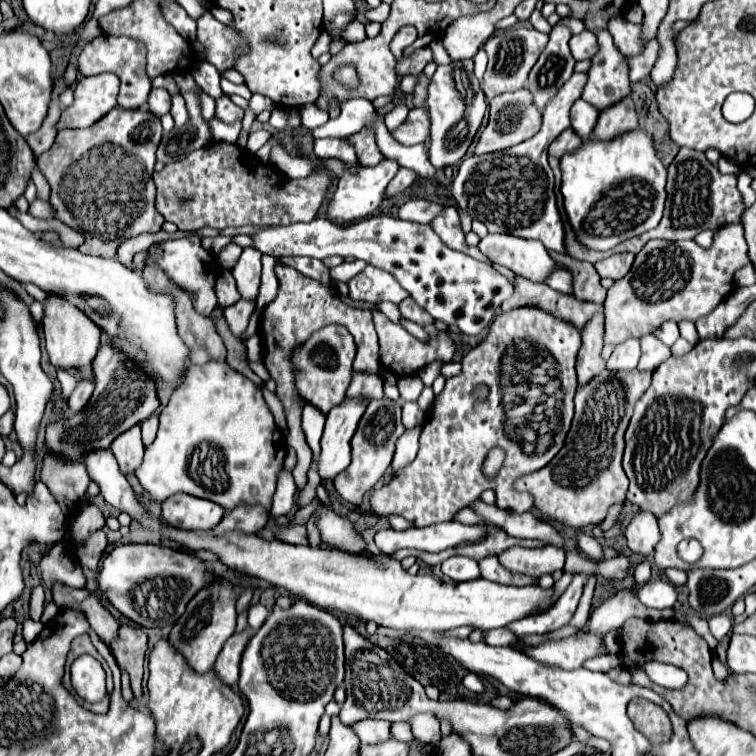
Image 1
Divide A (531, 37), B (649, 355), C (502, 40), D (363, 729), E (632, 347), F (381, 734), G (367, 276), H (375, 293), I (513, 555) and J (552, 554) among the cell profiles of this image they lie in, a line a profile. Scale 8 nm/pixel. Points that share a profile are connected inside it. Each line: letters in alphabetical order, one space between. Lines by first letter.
A C
B
D F
E
G H
I J

